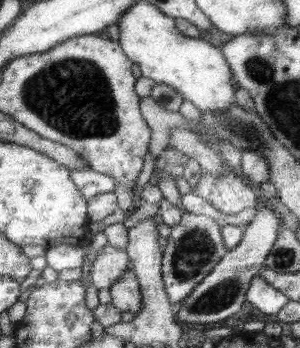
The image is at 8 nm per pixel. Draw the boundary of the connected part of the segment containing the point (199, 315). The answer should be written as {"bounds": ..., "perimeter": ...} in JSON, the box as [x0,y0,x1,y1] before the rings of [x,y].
{"bounds":[177,205,281,323],"perimeter":[[[259,205],[257,213],[253,215],[253,221],[243,231],[239,245],[231,249],[229,255],[225,255],[217,263],[217,267],[191,291],[191,295],[181,303],[177,319],[185,323],[219,323],[237,315],[243,307],[243,301],[247,301],[247,291],[253,283],[253,277],[263,269],[269,251],[279,239],[281,223],[281,217],[271,211],[271,205]]]}

